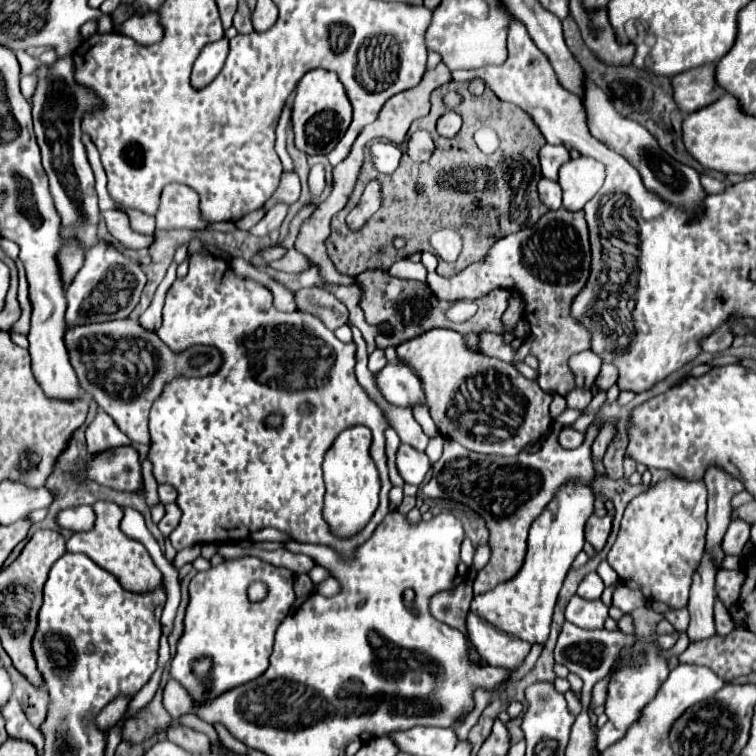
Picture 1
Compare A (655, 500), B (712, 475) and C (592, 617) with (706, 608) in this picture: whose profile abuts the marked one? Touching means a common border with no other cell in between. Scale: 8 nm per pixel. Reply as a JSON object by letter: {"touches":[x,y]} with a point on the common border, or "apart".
{"A":{"touches":[692,578]},"B":{"touches":[712,560]},"C":"apart"}

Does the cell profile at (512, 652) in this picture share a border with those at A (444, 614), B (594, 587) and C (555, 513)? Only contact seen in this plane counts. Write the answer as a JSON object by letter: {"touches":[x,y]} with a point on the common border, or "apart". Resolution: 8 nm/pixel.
{"A":{"touches":[465,622]},"B":"apart","C":{"touches":[500,628]}}

